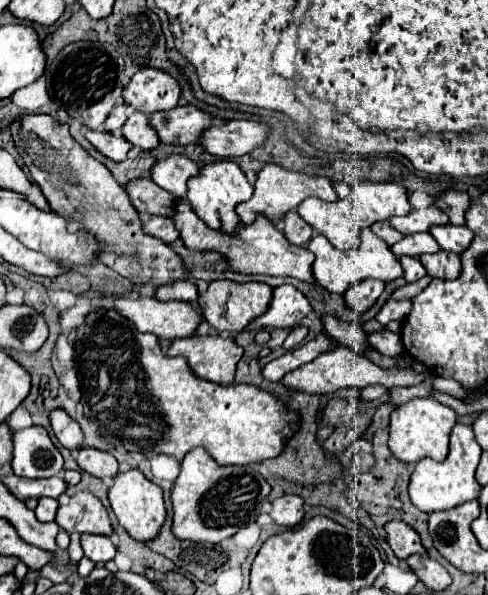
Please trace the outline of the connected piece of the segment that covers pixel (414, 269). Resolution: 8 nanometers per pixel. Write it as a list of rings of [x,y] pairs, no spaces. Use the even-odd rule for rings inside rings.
[[[402,256],[402,258],[400,258],[400,264],[402,264],[402,268],[404,268],[404,278],[406,278],[406,282],[416,282],[416,280],[420,280],[420,278],[426,274],[426,270],[422,268],[422,264],[420,264],[418,258]]]

